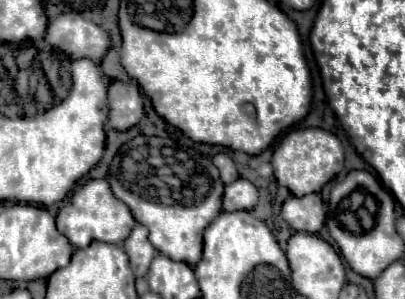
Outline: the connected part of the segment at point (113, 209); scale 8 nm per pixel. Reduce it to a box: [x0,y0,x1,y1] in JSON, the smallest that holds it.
[56,179,136,247]

